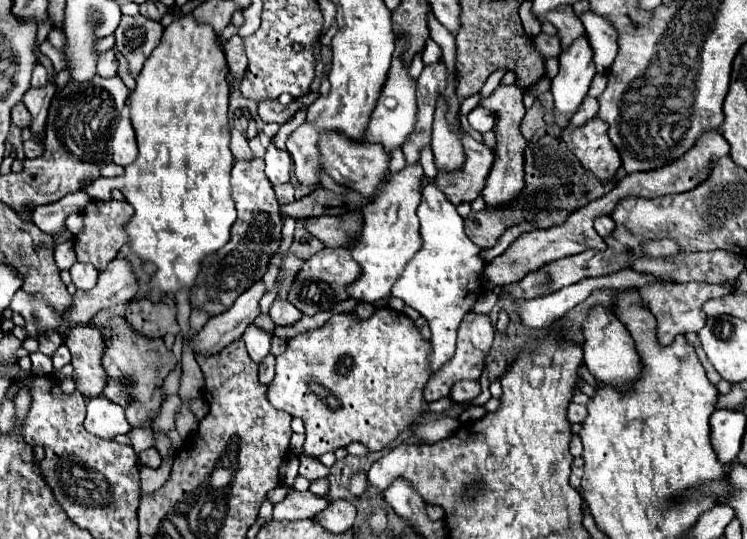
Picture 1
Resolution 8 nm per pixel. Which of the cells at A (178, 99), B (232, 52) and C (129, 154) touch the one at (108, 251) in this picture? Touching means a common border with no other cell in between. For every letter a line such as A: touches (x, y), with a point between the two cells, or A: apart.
A: touches (128, 219)
B: apart
C: apart

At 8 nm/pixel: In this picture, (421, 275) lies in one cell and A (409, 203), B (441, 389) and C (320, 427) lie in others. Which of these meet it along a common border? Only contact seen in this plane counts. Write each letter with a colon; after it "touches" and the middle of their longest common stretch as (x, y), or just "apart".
A: touches (418, 236)
B: touches (455, 344)
C: touches (428, 354)

